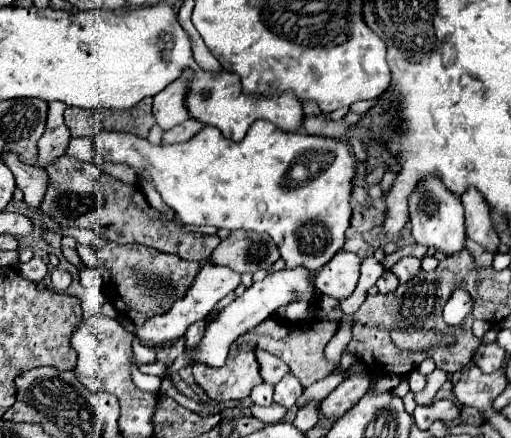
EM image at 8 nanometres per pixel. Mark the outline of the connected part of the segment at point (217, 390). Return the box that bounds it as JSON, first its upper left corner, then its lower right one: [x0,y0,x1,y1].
[192,319,290,401]

